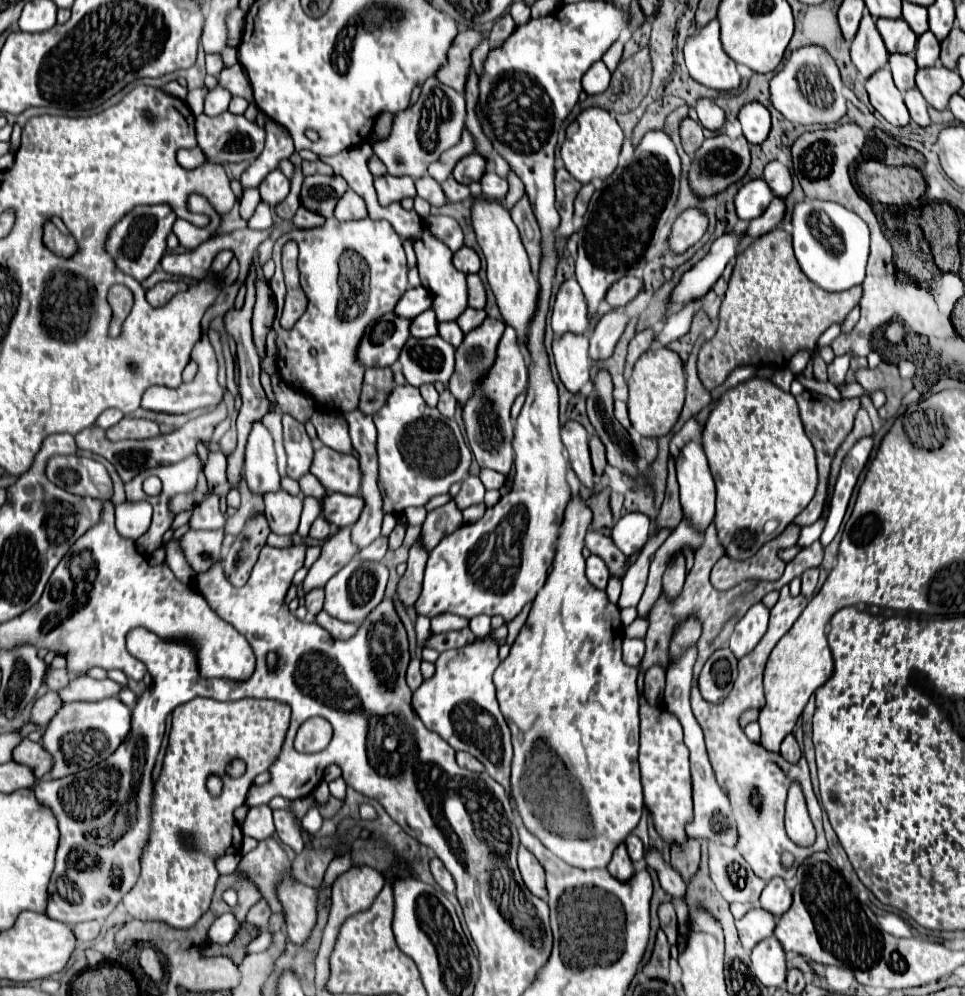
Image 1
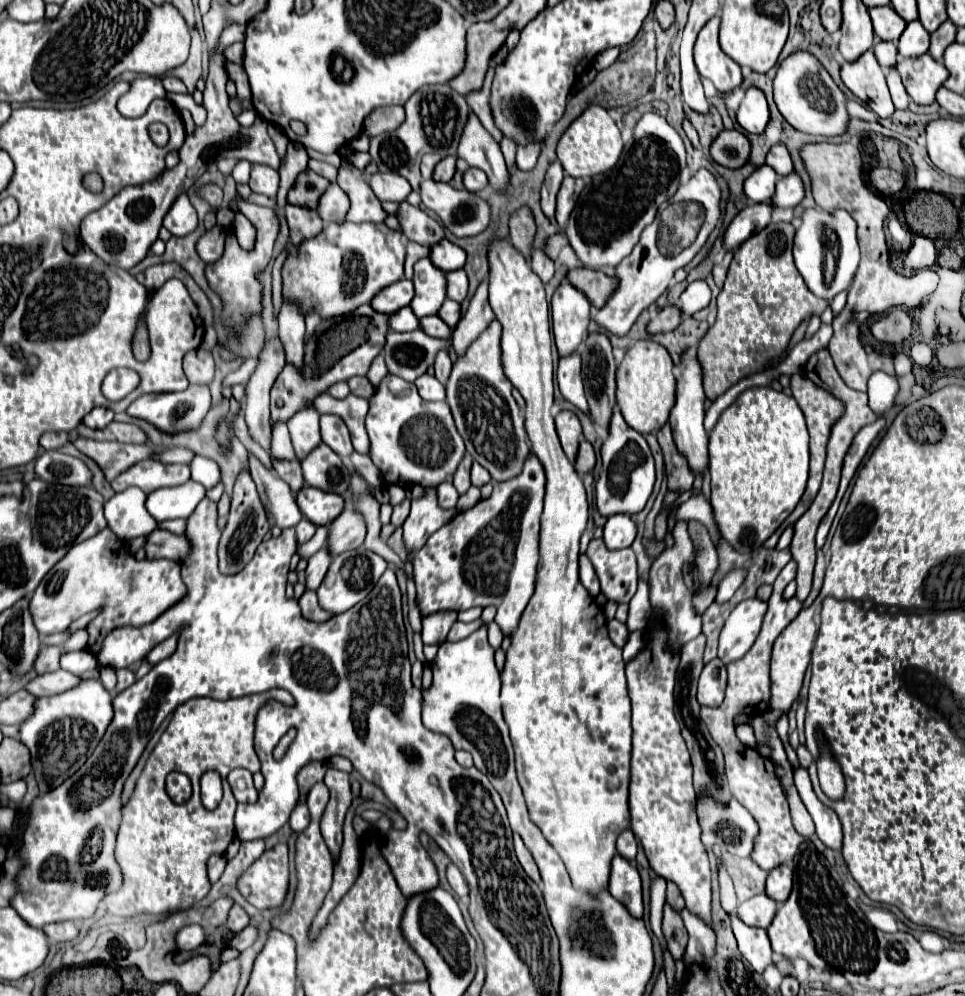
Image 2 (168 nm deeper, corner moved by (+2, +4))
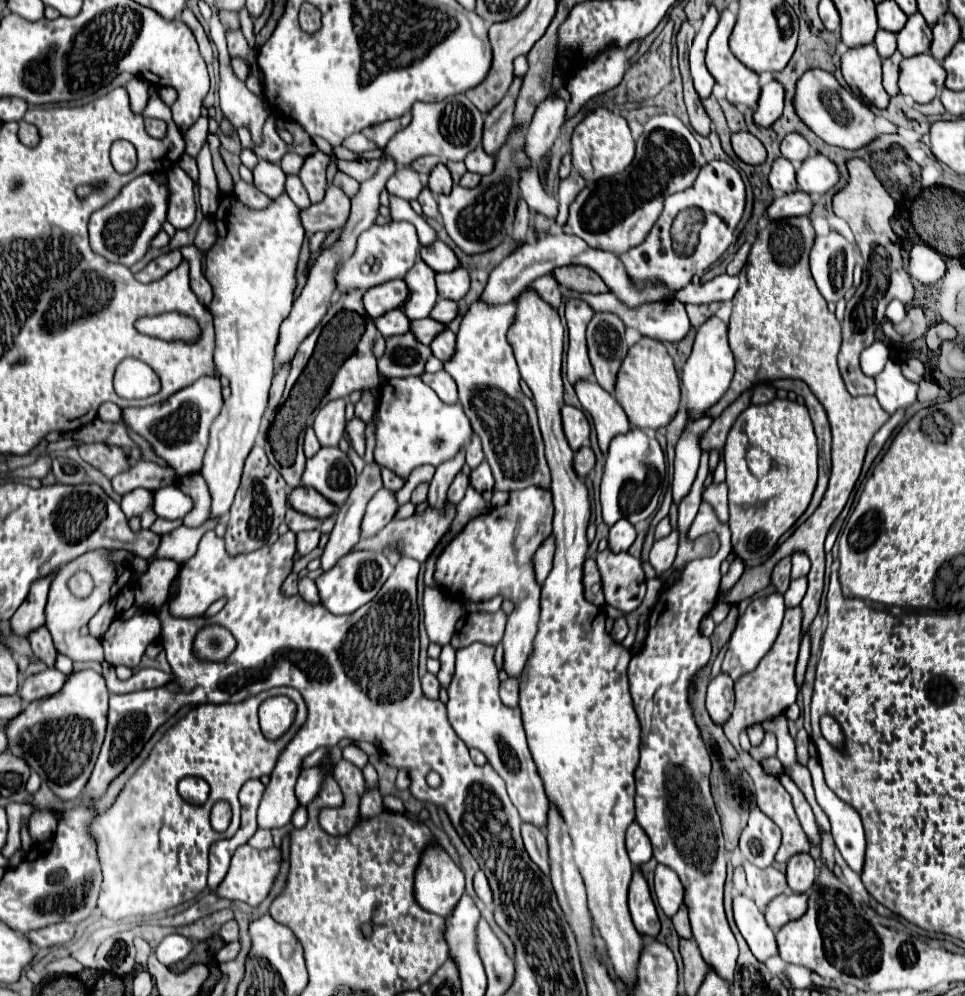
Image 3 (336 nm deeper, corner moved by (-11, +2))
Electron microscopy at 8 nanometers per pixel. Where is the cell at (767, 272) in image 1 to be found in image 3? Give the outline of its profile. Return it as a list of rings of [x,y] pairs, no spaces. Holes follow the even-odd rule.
[[[807,216],[783,218],[769,222],[759,230],[757,242],[753,244],[747,264],[739,274],[739,290],[733,298],[733,312],[729,322],[729,346],[735,354],[735,376],[723,398],[709,410],[709,416],[717,418],[731,402],[735,402],[745,390],[759,382],[773,382],[779,378],[801,378],[809,384],[813,394],[821,400],[833,432],[833,468],[829,488],[819,508],[809,516],[765,563],[757,568],[745,568],[741,580],[719,596],[721,602],[737,604],[743,598],[757,594],[769,586],[774,566],[785,556],[805,552],[811,560],[809,588],[801,602],[803,608],[803,632],[811,626],[819,610],[825,574],[825,536],[831,524],[845,508],[849,494],[861,474],[865,450],[873,434],[889,420],[889,414],[881,408],[875,396],[855,398],[847,392],[837,366],[837,354],[841,346],[841,324],[827,310],[827,302],[821,300],[813,276],[809,272],[809,248],[813,246],[813,226]]]

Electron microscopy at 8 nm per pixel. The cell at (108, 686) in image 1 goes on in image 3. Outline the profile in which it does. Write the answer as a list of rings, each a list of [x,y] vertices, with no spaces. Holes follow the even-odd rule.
[[[47,668],[45,672],[33,674],[33,676],[29,676],[23,682],[21,698],[23,698],[23,702],[29,704],[33,700],[39,700],[39,698],[45,698],[45,696],[53,696],[65,686],[67,680],[69,680],[67,674],[63,674],[59,670],[53,670],[53,668]]]

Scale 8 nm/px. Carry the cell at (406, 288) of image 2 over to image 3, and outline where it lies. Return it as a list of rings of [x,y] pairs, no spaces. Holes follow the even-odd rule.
[[[389,280],[389,284],[381,284],[381,286],[365,292],[363,304],[365,304],[365,310],[369,312],[369,316],[379,318],[389,310],[401,308],[407,298],[409,298],[409,288],[407,288],[405,280]]]

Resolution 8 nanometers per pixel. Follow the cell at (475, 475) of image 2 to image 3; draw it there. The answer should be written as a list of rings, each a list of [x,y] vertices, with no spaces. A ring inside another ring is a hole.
[[[481,462],[479,468],[475,468],[471,472],[469,480],[471,480],[471,486],[475,486],[479,492],[493,490],[493,486],[495,486],[495,480],[493,480],[493,474],[491,474],[491,468],[487,462]]]

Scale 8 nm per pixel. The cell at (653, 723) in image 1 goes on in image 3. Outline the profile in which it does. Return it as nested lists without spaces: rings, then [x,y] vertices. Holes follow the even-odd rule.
[[[701,504],[699,514],[689,530],[689,538],[697,538],[701,534],[715,532],[719,536],[721,548],[715,556],[693,560],[685,566],[685,572],[681,574],[681,580],[673,584],[673,588],[665,588],[653,606],[649,614],[649,634],[645,638],[643,650],[635,654],[629,662],[629,684],[631,684],[631,696],[635,704],[635,712],[645,726],[643,738],[641,738],[641,760],[635,770],[635,784],[637,784],[637,822],[649,836],[653,844],[653,856],[659,864],[671,868],[683,888],[685,888],[685,904],[689,908],[689,920],[693,928],[693,936],[699,944],[703,960],[723,978],[733,980],[735,962],[737,962],[737,940],[729,928],[729,922],[725,918],[723,910],[723,884],[725,884],[725,846],[723,846],[723,834],[719,824],[719,814],[715,812],[715,804],[709,792],[709,754],[705,752],[705,744],[701,744],[701,736],[697,732],[697,724],[693,720],[693,710],[687,702],[687,690],[691,684],[691,678],[695,676],[697,668],[703,668],[709,662],[711,656],[711,642],[709,638],[701,636],[699,622],[703,616],[711,612],[711,608],[717,604],[719,596],[719,582],[721,582],[721,562],[731,554],[731,532],[727,524],[721,524],[709,504]],[[653,700],[653,714],[651,722],[645,720],[645,706]]]

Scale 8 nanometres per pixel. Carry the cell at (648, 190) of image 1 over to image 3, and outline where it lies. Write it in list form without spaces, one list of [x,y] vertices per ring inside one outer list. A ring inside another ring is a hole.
[[[657,114],[647,120],[645,130],[641,138],[637,140],[637,154],[631,166],[619,172],[617,176],[587,184],[587,188],[571,204],[569,220],[563,226],[563,232],[583,238],[593,248],[601,248],[605,252],[613,252],[621,256],[645,240],[645,236],[649,234],[649,228],[653,228],[655,220],[661,216],[665,196],[671,196],[675,192],[689,188],[695,182],[699,168],[701,168],[701,146],[691,134],[691,130],[675,114]]]

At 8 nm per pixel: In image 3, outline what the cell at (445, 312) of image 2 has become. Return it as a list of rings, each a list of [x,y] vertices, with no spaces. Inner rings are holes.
[[[437,300],[433,312],[431,312],[431,318],[435,318],[437,322],[443,322],[443,324],[449,324],[455,316],[457,316],[459,308],[457,308],[457,302],[453,300]]]

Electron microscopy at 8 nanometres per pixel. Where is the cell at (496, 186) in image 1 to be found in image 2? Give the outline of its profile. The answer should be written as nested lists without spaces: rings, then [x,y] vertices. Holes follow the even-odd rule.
[[[468,168],[464,172],[464,188],[470,192],[480,192],[488,186],[488,178],[484,172],[480,172],[478,168]]]

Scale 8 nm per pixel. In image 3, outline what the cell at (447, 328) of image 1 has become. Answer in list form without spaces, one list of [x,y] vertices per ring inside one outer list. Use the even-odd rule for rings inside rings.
[[[425,318],[425,320],[413,320],[411,322],[413,324],[413,334],[417,336],[417,340],[421,340],[423,344],[431,344],[433,342],[433,338],[437,336],[437,334],[441,334],[447,326],[445,324],[441,324],[441,322],[437,322],[437,320],[431,320],[431,318]]]

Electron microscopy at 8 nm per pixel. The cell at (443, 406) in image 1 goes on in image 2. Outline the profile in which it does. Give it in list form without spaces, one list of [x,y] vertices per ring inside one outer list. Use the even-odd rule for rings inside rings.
[[[440,350],[440,354],[436,354],[436,362],[434,362],[434,368],[436,368],[436,378],[446,384],[448,376],[450,376],[450,370],[452,370],[452,358],[446,350]]]

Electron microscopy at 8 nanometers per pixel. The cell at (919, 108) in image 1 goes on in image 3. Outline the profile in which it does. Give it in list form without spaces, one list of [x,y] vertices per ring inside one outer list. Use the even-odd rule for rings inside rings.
[[[895,52],[889,60],[883,60],[883,84],[885,84],[885,90],[889,92],[891,98],[899,96],[899,86],[897,86],[897,80],[899,80],[899,64],[901,64],[903,56],[901,52]]]

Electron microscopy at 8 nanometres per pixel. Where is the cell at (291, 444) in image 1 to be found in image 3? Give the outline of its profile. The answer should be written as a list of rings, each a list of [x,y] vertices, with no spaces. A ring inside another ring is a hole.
[[[333,400],[325,404],[315,418],[313,430],[321,446],[339,446],[345,430],[345,400]]]

